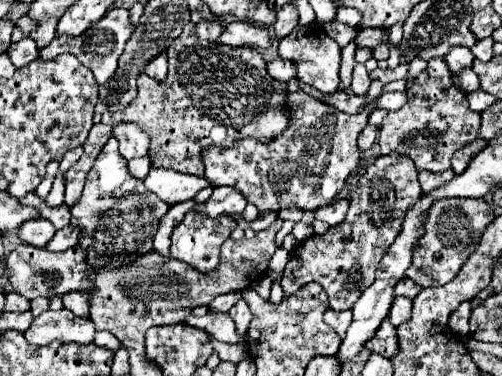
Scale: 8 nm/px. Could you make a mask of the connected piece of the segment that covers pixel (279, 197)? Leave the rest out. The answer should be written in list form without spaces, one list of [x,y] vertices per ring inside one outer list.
[[[304,91],[288,95],[292,111],[290,127],[268,143],[256,139],[236,141],[232,147],[210,147],[202,151],[206,173],[204,177],[214,185],[230,185],[244,193],[260,211],[280,211],[294,205],[302,211],[316,211],[334,201],[344,189],[346,179],[360,163],[358,135],[366,127],[370,113],[376,109],[376,99],[360,113],[348,115],[332,105],[326,105]]]

